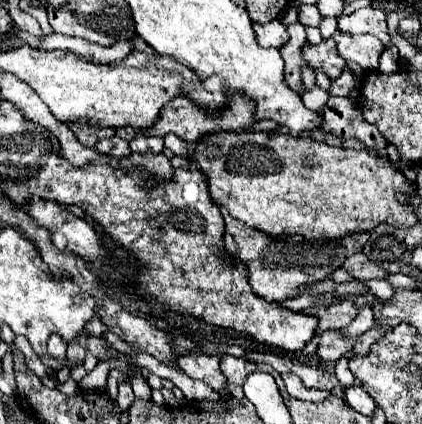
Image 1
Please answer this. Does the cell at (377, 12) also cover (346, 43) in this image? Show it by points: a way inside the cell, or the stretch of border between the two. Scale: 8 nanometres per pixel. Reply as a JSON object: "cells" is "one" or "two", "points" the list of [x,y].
{"cells":"two","points":[[340,31],[350,33],[352,35],[374,35],[374,38],[377,38],[378,42],[381,42],[382,46],[384,46],[385,49]]}

